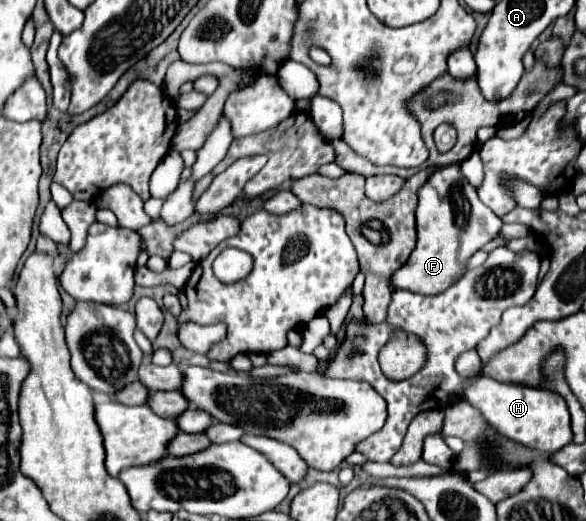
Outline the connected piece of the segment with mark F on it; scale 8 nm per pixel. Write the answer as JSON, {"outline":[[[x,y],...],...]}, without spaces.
{"outline":[[[460,164],[444,166],[434,172],[418,192],[416,210],[418,238],[406,264],[392,276],[394,288],[412,290],[418,294],[438,294],[456,284],[466,272],[466,264],[486,242],[502,228],[502,220],[480,202],[476,188],[460,174]]]}

